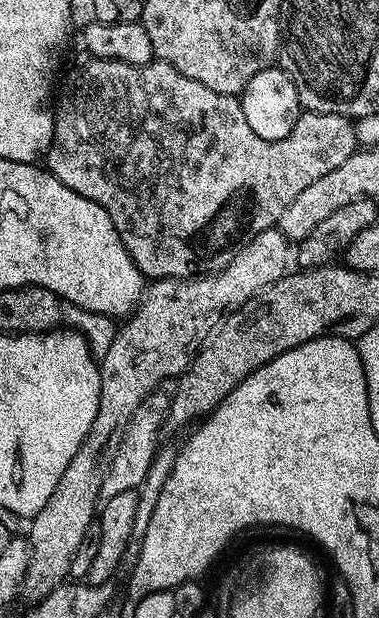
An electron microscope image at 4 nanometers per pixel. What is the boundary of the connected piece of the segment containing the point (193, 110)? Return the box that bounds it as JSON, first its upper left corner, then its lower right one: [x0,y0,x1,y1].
[44,50,359,281]

